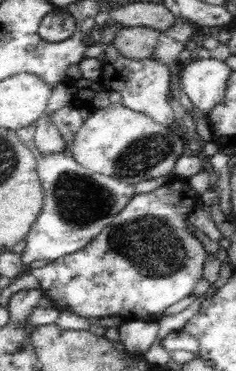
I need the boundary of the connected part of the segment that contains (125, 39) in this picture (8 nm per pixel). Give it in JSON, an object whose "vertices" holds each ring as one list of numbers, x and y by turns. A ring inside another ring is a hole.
{"vertices":[[122,27,116,34,113,46,128,59,151,56,158,45,161,31,150,27]]}

